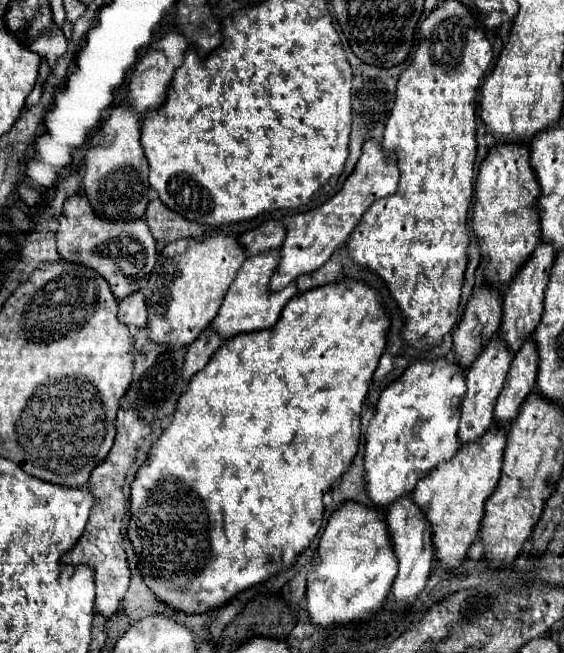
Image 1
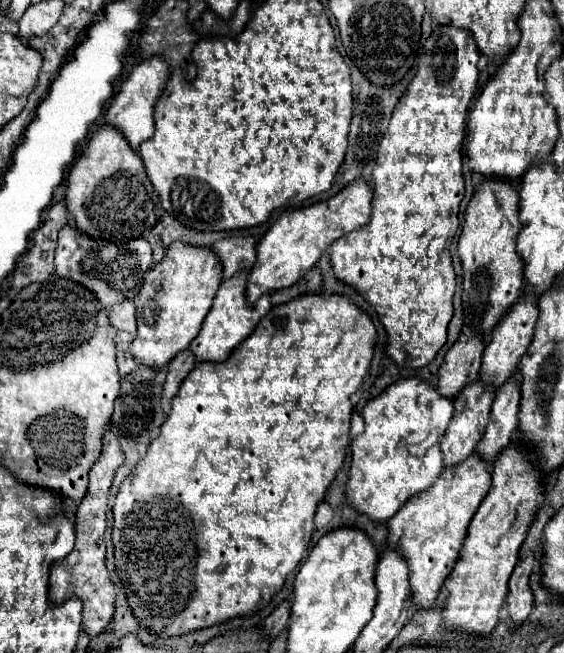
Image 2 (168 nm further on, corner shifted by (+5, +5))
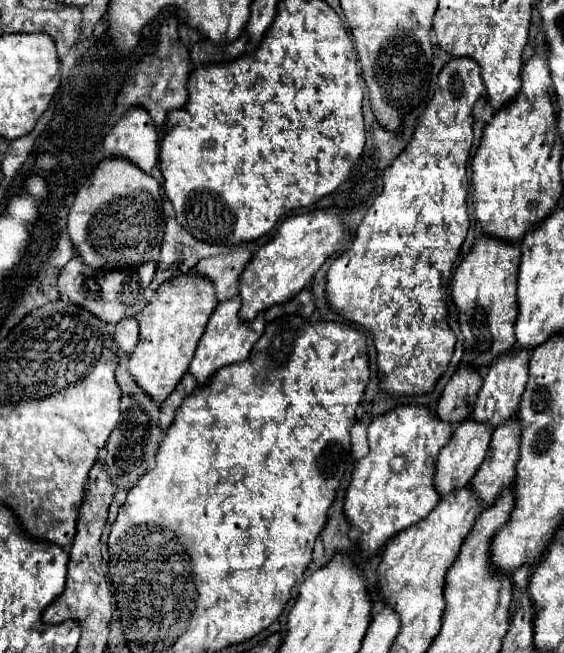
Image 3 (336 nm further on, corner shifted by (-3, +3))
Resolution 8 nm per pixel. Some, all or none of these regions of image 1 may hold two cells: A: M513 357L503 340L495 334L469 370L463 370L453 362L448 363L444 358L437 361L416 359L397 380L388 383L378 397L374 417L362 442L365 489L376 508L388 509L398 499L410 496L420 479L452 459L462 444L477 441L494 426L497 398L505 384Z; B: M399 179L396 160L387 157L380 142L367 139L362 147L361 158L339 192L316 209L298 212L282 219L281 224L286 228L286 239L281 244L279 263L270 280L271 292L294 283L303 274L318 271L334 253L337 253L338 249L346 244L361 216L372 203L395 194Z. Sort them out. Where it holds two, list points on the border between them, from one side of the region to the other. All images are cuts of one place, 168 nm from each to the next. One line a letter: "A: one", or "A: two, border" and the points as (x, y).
A: two, border (466, 370), (465, 392), (460, 403), (459, 424), (456, 430), (457, 437), (462, 443)
B: one

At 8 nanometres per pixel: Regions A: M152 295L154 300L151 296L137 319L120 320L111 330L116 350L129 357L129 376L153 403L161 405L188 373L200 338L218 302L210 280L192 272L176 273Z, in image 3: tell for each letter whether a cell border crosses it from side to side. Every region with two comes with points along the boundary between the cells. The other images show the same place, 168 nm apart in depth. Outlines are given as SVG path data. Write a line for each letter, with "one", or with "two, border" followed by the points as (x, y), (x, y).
A: two, border (137, 318), (138, 341), (129, 356)

